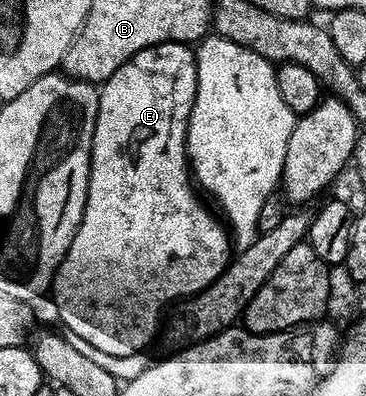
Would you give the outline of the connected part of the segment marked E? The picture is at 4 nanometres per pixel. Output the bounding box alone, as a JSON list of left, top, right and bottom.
[53,42,232,358]

